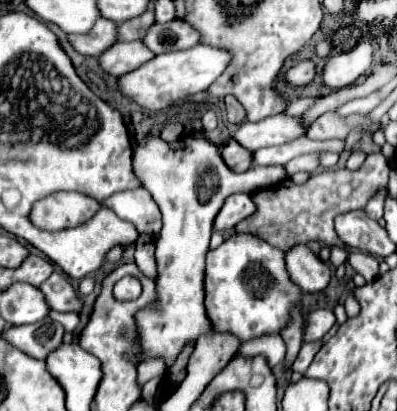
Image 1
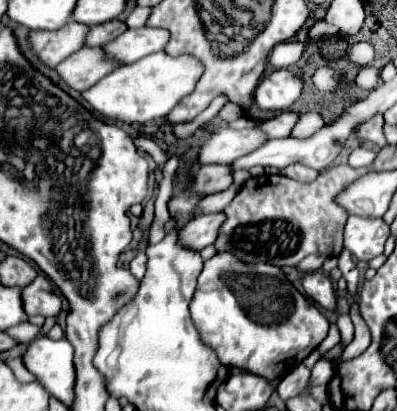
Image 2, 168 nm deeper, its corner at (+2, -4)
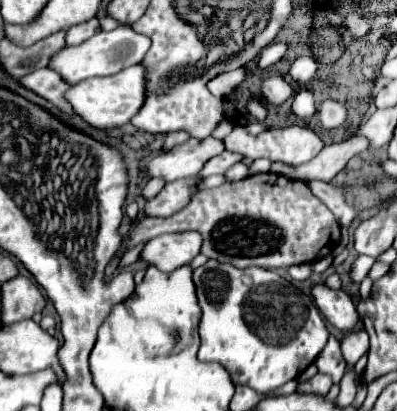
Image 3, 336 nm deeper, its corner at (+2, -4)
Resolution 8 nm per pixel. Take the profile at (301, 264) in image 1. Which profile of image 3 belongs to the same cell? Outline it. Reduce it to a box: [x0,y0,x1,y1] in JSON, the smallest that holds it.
[312,285,358,331]

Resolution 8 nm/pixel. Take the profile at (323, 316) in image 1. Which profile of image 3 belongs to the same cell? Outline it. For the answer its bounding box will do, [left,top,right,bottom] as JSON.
[194,259,328,393]

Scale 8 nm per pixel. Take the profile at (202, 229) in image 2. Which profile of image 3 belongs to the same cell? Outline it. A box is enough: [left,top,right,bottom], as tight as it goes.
[140,231,202,273]

